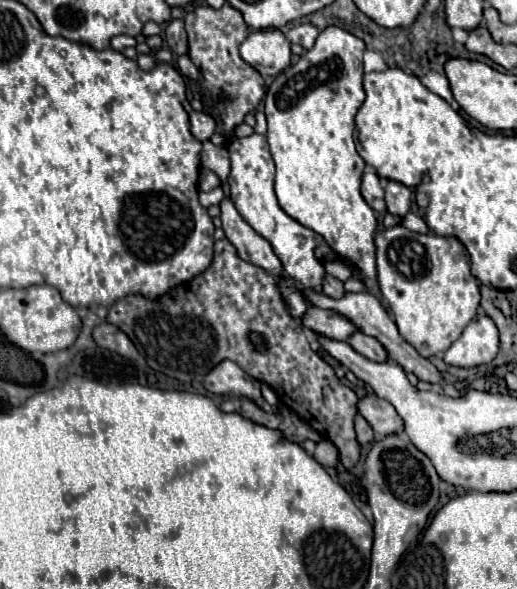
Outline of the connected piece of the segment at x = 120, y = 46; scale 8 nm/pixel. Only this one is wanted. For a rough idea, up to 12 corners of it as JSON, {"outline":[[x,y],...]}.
{"outline":[[119,34],[111,40],[111,48],[123,52],[137,44],[133,36]]}

